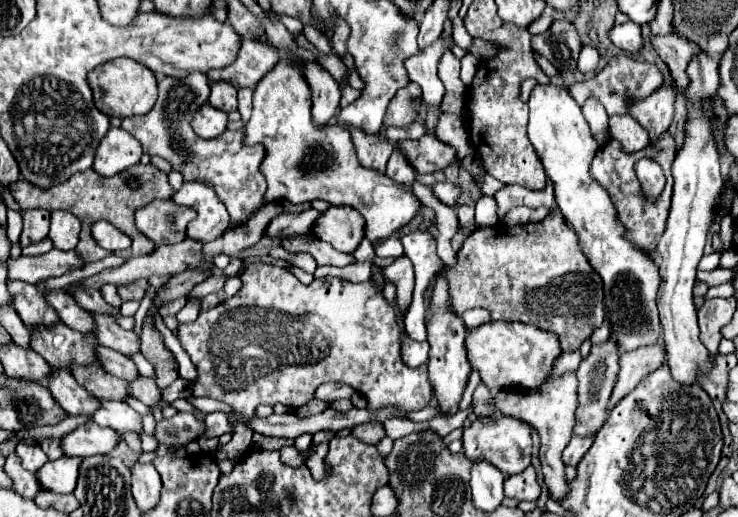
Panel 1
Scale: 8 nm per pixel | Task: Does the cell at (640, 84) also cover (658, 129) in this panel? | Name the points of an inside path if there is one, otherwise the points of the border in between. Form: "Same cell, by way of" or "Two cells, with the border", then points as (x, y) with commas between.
Two cells, with the border (628, 114), (628, 107), (633, 102), (638, 102), (641, 101), (641, 98), (648, 97), (650, 93), (656, 91), (664, 82)

